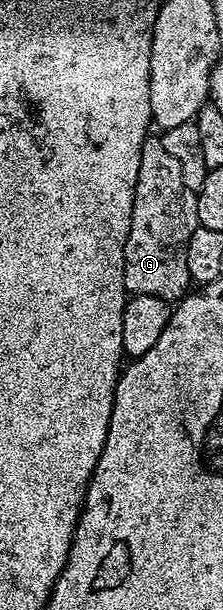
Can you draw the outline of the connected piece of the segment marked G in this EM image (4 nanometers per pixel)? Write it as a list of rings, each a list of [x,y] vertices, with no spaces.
[[[146,137],[139,157],[139,177],[133,190],[131,229],[127,233],[125,246],[123,277],[126,292],[133,295],[151,295],[166,301],[180,300],[191,287],[187,273],[187,241],[191,241],[191,233],[195,233],[198,225],[197,192],[183,185],[183,169],[179,169],[179,161],[175,161],[175,157],[171,157],[171,153],[163,149],[160,138]]]

